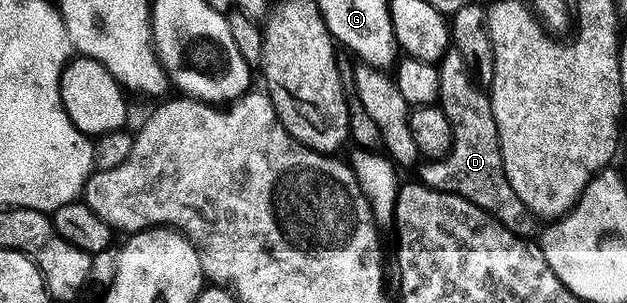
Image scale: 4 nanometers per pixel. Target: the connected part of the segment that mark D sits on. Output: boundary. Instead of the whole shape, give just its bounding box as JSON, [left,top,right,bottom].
[419,50,538,240]

